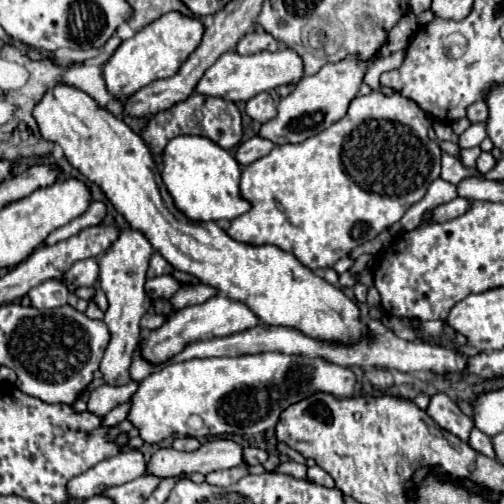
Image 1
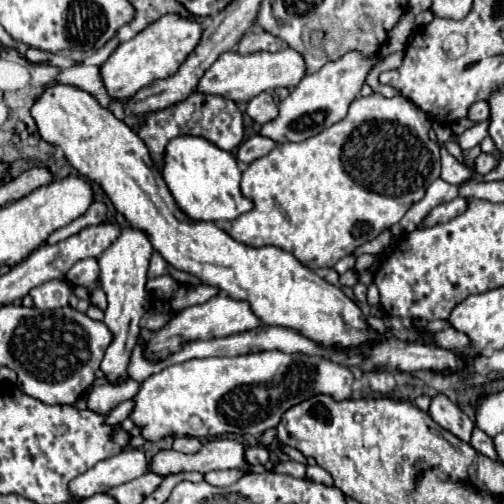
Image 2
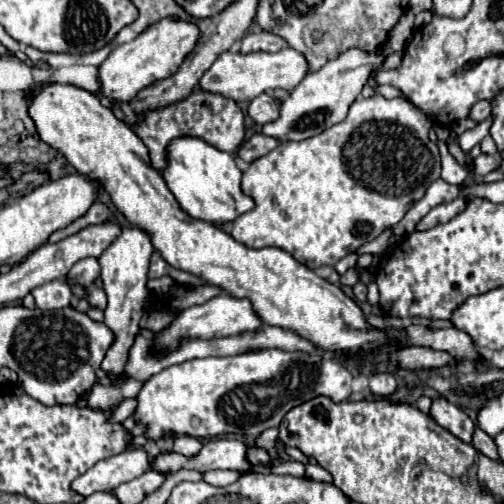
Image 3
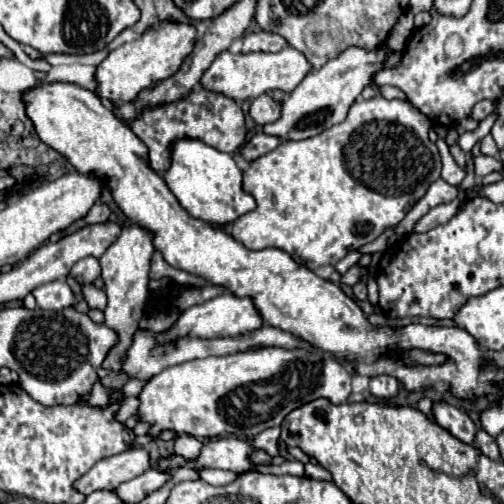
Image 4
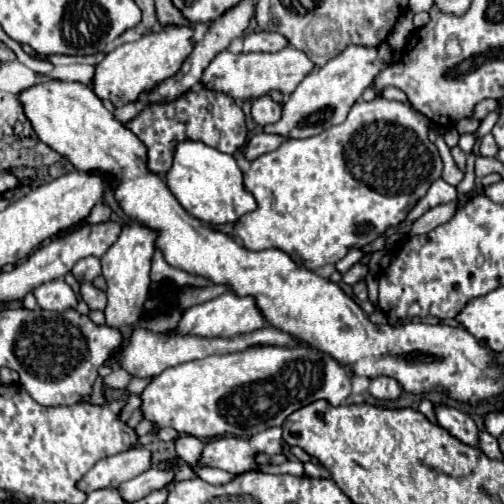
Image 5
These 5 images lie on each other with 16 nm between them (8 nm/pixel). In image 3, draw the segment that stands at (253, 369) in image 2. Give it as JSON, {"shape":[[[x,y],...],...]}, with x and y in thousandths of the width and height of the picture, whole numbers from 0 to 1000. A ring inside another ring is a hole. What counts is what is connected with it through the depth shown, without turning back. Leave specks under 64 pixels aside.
{"shape":[[[512,694],[472,706],[373,714],[325,730],[317,742],[298,746],[274,786],[262,829],[286,841],[286,865],[302,877],[325,861],[425,869],[440,861],[508,865],[528,849],[548,849],[571,810],[615,794],[619,786],[655,786],[667,798],[694,790],[698,738],[651,714],[651,706],[611,706],[607,698],[556,698]],[[381,833],[393,833],[385,849]]]}

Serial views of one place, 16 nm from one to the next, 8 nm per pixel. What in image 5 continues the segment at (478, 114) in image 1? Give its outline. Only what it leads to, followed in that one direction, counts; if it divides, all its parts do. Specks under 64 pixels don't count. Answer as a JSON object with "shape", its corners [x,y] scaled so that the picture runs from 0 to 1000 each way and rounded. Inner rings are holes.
{"shape":[[[956,198],[956,202],[948,202],[948,206],[940,210],[940,230],[937,230],[937,234],[960,238],[964,226],[972,226],[976,218],[984,218],[984,210],[988,210],[984,198]]]}

